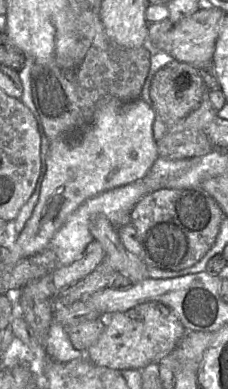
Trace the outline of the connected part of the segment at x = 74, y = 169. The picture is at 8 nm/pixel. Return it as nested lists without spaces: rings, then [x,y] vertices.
[[[107,98],[99,105],[92,121],[79,130],[74,137],[57,137],[50,140],[46,156],[46,173],[42,181],[38,203],[17,237],[23,259],[47,250],[57,231],[84,202],[103,192],[134,183],[145,177],[159,158],[157,140],[153,134],[155,118],[156,113],[152,106],[142,98],[133,101]]]

